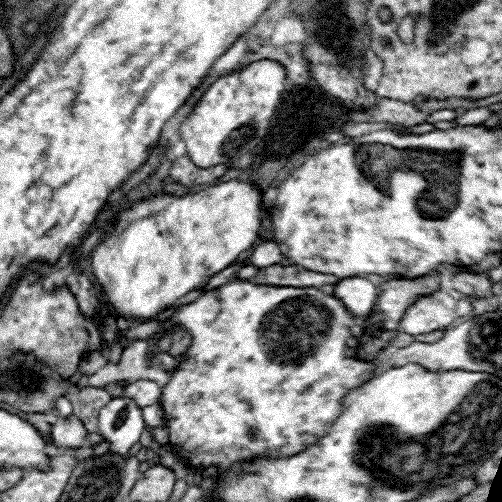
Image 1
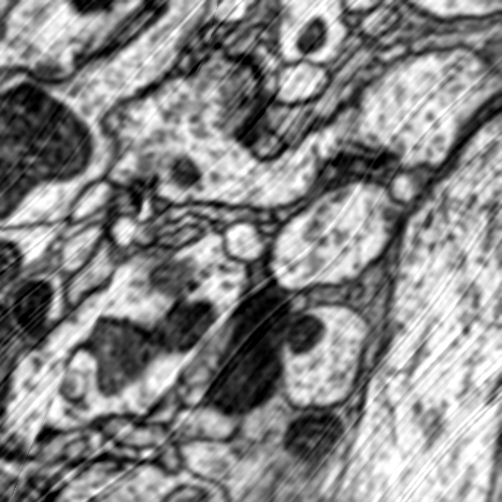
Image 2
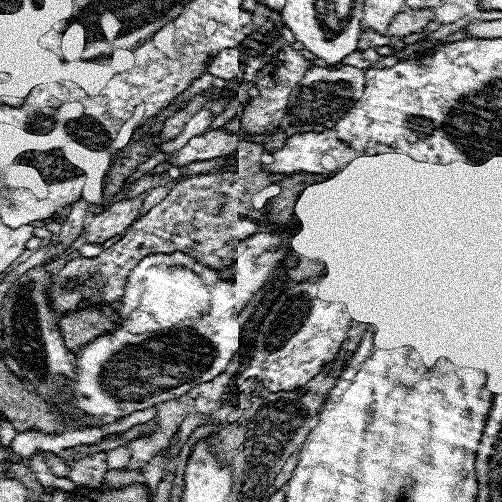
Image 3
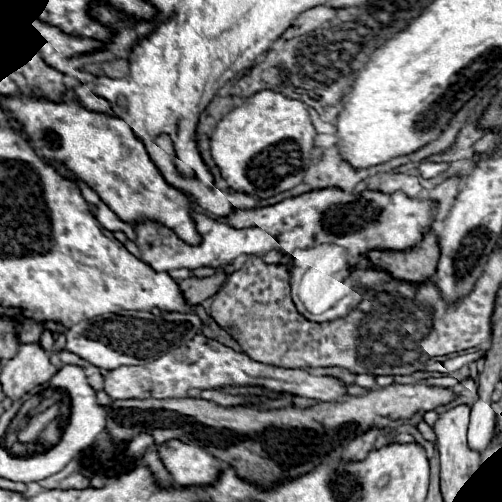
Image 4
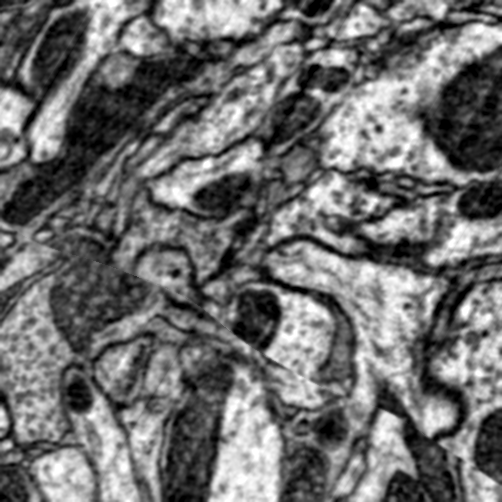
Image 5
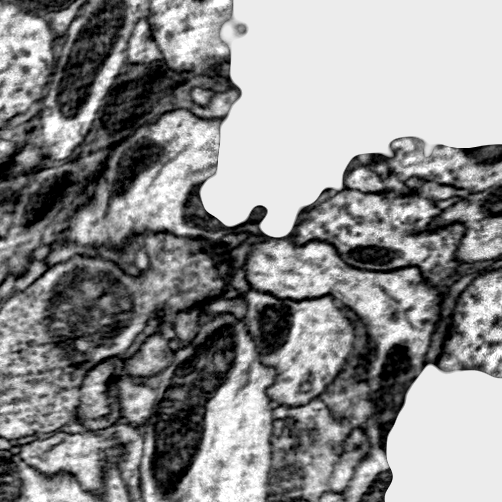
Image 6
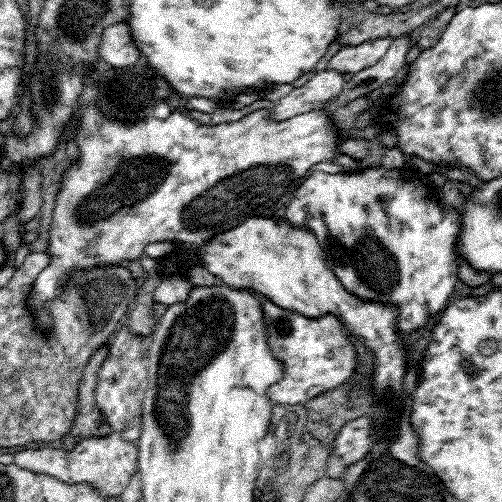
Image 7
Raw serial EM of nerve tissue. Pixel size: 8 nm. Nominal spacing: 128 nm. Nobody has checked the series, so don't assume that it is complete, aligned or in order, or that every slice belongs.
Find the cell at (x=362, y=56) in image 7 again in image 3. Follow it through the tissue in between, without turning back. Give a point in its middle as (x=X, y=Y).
(x=382, y=2)

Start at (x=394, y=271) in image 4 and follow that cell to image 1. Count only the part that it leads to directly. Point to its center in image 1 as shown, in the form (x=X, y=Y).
(x=399, y=293)

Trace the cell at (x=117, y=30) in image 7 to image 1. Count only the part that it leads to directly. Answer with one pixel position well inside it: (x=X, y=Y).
(x=155, y=482)

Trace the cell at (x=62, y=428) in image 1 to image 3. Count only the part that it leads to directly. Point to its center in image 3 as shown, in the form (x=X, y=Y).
(x=406, y=23)

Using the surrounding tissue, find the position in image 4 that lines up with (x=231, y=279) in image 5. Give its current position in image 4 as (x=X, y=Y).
(x=269, y=218)

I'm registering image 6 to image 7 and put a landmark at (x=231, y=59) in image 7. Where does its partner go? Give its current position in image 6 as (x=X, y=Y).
(x=216, y=49)

